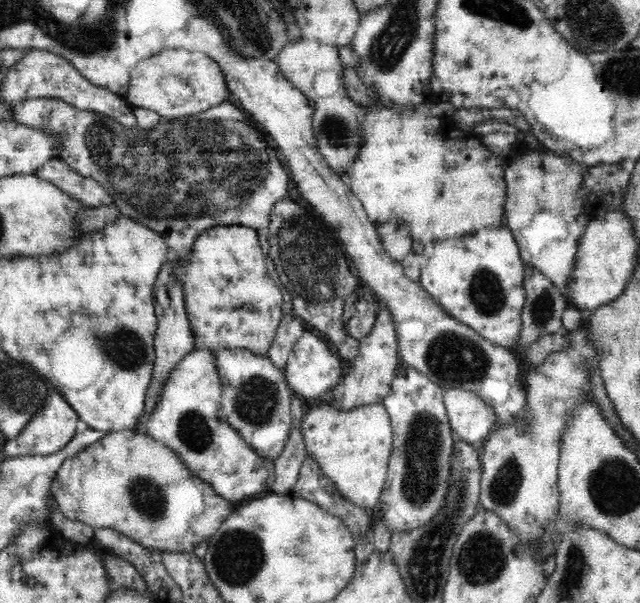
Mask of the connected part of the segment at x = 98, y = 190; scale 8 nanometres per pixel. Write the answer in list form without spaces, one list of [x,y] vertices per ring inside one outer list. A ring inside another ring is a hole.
[[[50,160],[42,164],[35,174],[38,178],[55,184],[86,207],[108,206],[113,203],[112,192],[108,192],[93,178],[84,178],[79,172],[72,171],[64,162]]]

